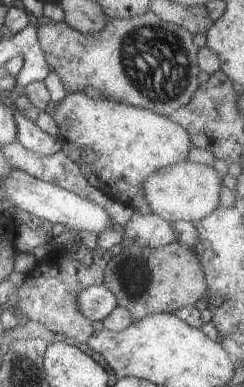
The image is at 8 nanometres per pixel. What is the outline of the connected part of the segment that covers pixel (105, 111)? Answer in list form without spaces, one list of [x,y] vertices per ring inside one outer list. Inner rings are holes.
[[[84,91],[68,93],[67,98],[61,104],[51,101],[46,111],[55,118],[57,124],[60,124],[62,132],[59,138],[65,144],[64,151],[73,160],[79,161],[82,148],[89,147],[96,153],[96,161],[91,166],[85,165],[83,167],[85,176],[91,180],[91,172],[93,172],[97,180],[101,180],[104,184],[104,188],[99,188],[100,191],[103,191],[107,196],[113,196],[113,198],[119,192],[124,203],[132,205],[135,210],[144,215],[153,214],[152,206],[145,196],[145,182],[154,172],[187,159],[189,151],[194,147],[191,134],[181,124],[171,120],[171,117],[114,99],[89,98]]]

